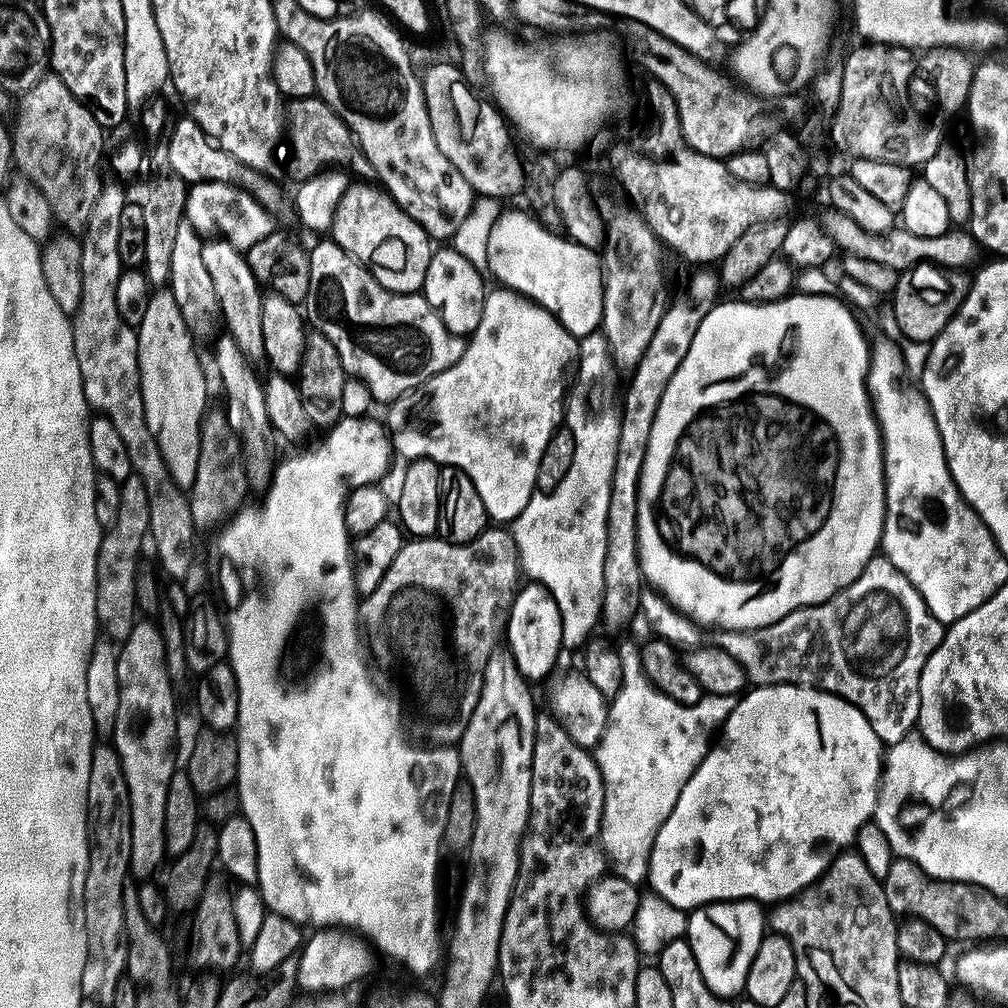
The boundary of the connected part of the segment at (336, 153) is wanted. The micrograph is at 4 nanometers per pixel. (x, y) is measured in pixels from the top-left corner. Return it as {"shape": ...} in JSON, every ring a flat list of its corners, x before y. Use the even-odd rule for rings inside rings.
{"shape":[[316,94,287,101,286,144,287,140,289,146,292,147,292,153,288,156,288,172,296,179,296,182,310,180,317,175,321,171,322,158,327,154,340,160,343,156,354,152,352,131,346,127,340,115]]}

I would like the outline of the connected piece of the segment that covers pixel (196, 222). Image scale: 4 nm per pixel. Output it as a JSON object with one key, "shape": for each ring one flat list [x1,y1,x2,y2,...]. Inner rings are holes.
{"shape":[[202,180,193,183,184,201,184,218,201,237,220,237,228,240,236,248,246,250,254,242,269,239,272,233,272,216,263,204,259,204,251,192,234,184]]}

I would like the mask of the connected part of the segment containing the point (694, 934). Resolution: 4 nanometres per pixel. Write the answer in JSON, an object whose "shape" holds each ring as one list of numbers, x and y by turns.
{"shape":[[723,900,691,909,687,918,686,939,706,986,719,996,739,997,746,986,746,974,750,974,750,962,754,962,766,935,765,909,754,900]]}

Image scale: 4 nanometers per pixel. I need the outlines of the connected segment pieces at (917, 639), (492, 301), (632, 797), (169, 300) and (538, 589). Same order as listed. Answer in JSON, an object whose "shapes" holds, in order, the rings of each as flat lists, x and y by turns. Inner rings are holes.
{"shapes":[[[877,554,868,563,864,573,849,588,839,592,837,596,832,596,825,604,814,604,811,608,794,610,790,614,786,614,786,618,774,622,768,628,760,628,757,632,717,631,714,644,715,647,726,650,726,654,738,658,738,662,744,667,744,673,748,675,749,681,753,685,801,684,807,688,820,688,823,692,833,692,835,696,841,696,844,700,856,704,858,710,862,710,862,714,866,714,870,726,874,726,881,744,891,746,899,742,903,736,909,735,917,727,920,719,920,679,922,678,922,670,926,666,930,654,934,654,937,646,944,641,945,631,945,625,941,624,939,620,935,620,930,614,922,594,918,594,918,590,908,581,906,574,898,571,885,556]],[[503,286,493,289,484,297,482,322,478,322,473,330,462,358,422,385,423,391,429,392,428,408,440,423,440,428,432,424,424,428,428,420,424,412,412,416,417,398,412,394,391,401,386,428,397,457,401,456,404,462,433,460,441,466,462,470,462,474,474,482,474,490,478,490,478,498,482,498,482,506,486,506,489,521,513,522,537,491,538,462,542,462,542,454,561,423,566,401,564,375,568,367,571,369,577,363,580,340,571,336,566,326,562,326,562,322,558,322,558,318,541,304,535,304]],[[624,644,618,656,618,672,622,677,620,690,611,699,608,710,608,725,604,735,594,749,596,765,604,779,604,809,598,843,607,859,614,867,615,875,631,884,640,886,648,879,648,863,658,830,670,818,682,788,698,770,701,762,708,757,708,749,723,725,724,719,734,710,737,697,705,695,696,704,679,704,657,690,640,664,640,648]],[[153,291,146,306,146,314,136,328,140,389,146,426,156,437,156,445,162,454,162,462,166,462,166,470,170,470,177,482,191,482,196,473,196,459,200,453,200,425,206,415,206,400,210,398,200,366,200,356,192,349,191,336,193,335,178,310,178,302,174,302,172,291]],[[528,582,515,593,506,617,507,651,514,658,518,670,528,682,540,680,556,664,562,655,562,618,558,603,543,585],[524,588,524,589,523,589]]]}

